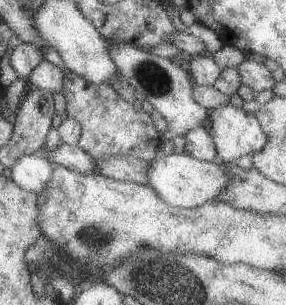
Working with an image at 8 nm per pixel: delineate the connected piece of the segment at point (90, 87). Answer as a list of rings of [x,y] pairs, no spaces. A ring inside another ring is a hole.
[[[72,72],[63,75],[61,94],[65,96],[66,115],[75,118],[82,128],[77,146],[92,160],[106,156],[130,156],[151,162],[162,142],[160,133],[138,104],[125,101],[115,90],[107,83],[90,83]]]

